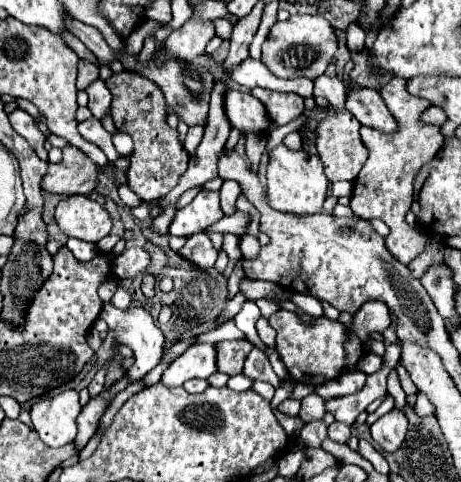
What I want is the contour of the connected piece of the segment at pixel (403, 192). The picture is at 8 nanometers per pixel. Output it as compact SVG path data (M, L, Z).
M390 79L390 83L382 91L382 97L388 111L396 119L398 129L394 133L380 133L370 127L360 129L362 141L368 147L370 157L354 181L350 209L356 213L356 207L360 207L358 215L362 219L382 219L390 227L386 247L396 259L400 259L402 263L410 263L416 255L422 253L426 245L426 235L422 235L418 227L410 227L404 223L404 215L408 213L412 203L412 179L418 167L422 167L426 159L432 159L438 147L442 147L444 137L440 125L428 125L420 121L422 113L430 107L430 103L426 99L410 95L406 91L404 79Z

